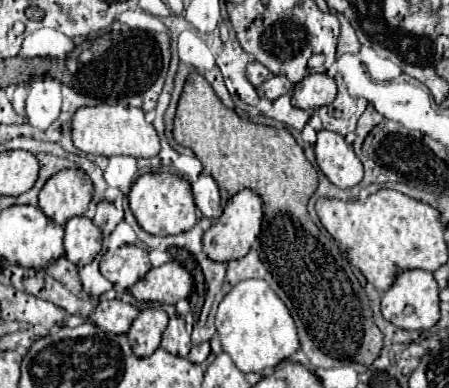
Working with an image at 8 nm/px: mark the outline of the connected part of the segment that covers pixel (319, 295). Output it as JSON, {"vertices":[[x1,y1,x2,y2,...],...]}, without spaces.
{"vertices":[[192,72,186,80,184,92,180,96,176,118,174,118,174,140,180,146,190,148,204,170,218,182,222,202,228,202,236,192,248,188,260,194,264,202,264,226,260,236,260,260,268,268,268,272,278,280,280,288,292,300,294,310,298,312,294,318,298,330,304,328,312,342,328,356,336,360,352,360,362,366,370,366,380,350,382,350,382,332,372,320,372,310,368,306,368,296,360,282,356,280,348,258,334,248,334,240,320,236,320,228,310,220,306,204,310,196,318,188,318,176,314,166,308,162,304,150,298,146,294,136,288,130,278,130,270,126,254,124,246,118,240,118,234,110,228,110,220,98,214,94,212,86,204,80,202,74]]}

